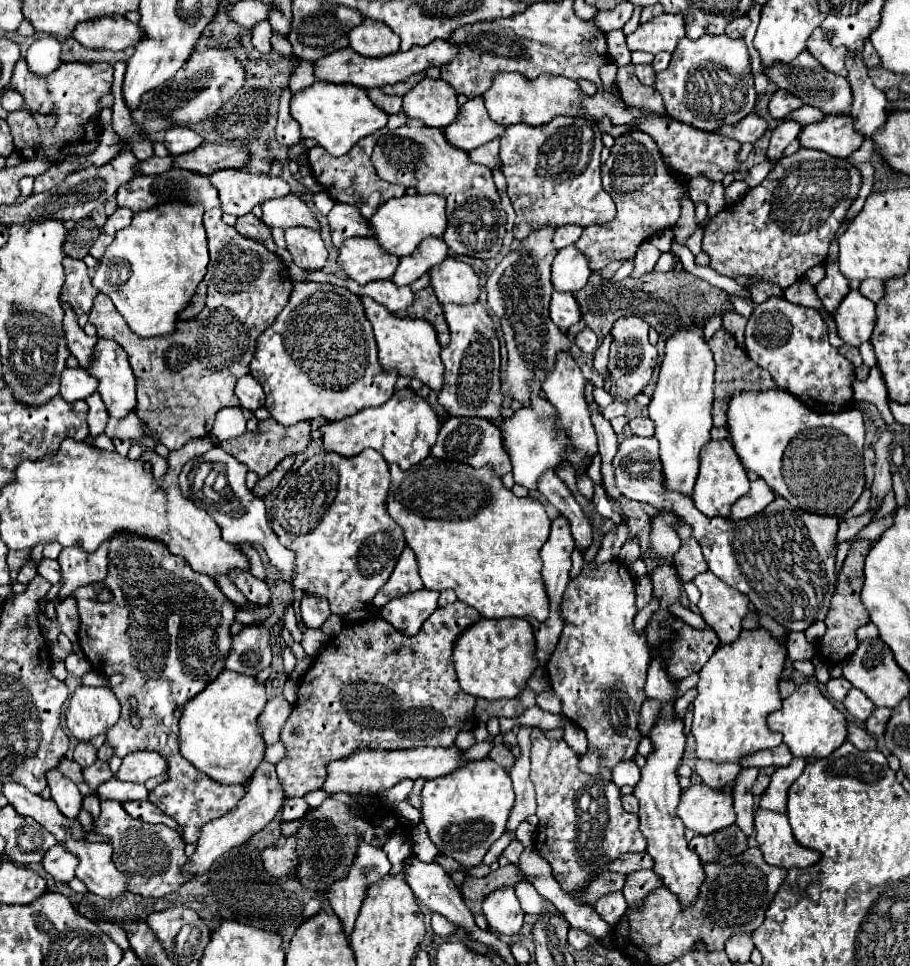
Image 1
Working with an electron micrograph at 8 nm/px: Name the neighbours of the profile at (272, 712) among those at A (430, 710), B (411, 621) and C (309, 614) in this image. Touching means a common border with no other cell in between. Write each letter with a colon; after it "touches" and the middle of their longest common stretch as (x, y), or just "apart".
A: touches (285, 721)
B: apart
C: apart

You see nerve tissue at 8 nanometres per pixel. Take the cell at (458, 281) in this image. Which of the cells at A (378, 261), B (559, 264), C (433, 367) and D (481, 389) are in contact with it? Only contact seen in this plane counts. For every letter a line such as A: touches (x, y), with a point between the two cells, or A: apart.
A: apart
B: apart
C: apart
D: touches (459, 303)

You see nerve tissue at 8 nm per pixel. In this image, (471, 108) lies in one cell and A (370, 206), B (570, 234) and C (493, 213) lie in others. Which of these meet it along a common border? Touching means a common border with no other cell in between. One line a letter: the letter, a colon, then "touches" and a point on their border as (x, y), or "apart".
A: apart
B: apart
C: touches (452, 145)

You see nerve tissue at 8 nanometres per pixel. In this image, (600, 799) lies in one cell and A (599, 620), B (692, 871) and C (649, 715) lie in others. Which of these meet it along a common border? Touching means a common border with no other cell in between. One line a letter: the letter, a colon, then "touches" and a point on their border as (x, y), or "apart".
A: touches (584, 772)
B: touches (641, 831)
C: apart

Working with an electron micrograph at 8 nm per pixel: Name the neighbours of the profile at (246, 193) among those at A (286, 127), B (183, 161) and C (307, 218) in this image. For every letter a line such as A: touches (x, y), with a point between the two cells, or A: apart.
A: apart
B: touches (224, 168)
C: touches (276, 197)

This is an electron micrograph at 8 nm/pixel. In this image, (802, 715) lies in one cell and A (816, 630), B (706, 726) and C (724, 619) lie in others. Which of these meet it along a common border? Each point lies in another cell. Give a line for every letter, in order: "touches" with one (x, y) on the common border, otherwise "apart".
A: apart
B: touches (769, 727)
C: apart

